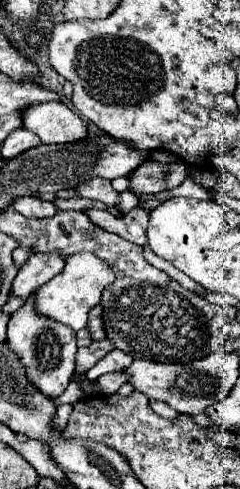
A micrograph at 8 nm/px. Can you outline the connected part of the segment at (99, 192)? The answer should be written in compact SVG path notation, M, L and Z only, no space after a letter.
M94 178L86 184L80 184L76 188L76 194L80 198L90 198L90 200L100 200L106 206L116 206L118 204L118 192L112 188L110 180L104 178Z

